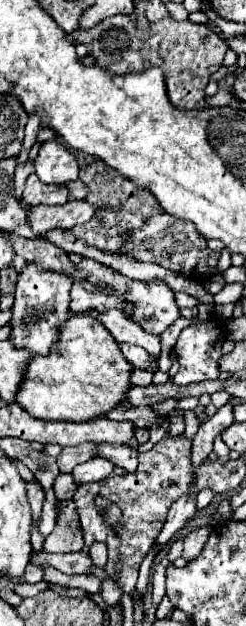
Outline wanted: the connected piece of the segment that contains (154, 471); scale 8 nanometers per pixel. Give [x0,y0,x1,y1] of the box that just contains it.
[74,437,192,593]

